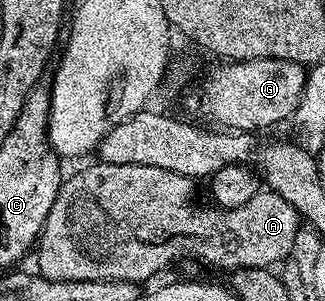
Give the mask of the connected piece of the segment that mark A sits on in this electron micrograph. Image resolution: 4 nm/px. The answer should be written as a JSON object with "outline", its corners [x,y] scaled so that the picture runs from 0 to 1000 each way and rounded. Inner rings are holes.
{"outline":[[[286,538],[268,551],[255,571],[240,571],[228,588],[194,595],[191,628],[172,645],[172,671],[160,671],[160,698],[129,754],[129,777],[111,801],[111,841],[117,837],[117,890],[138,927],[148,930],[342,930],[345,937],[406,937],[434,947],[437,930],[462,930],[483,904],[508,897],[520,877],[535,877],[545,864],[560,864],[569,850],[588,850],[597,864],[612,864],[622,877],[649,877],[658,890],[708,890],[729,897],[738,890],[825,890],[840,894],[865,880],[908,834],[917,794],[917,744],[923,721],[911,694],[886,684],[862,645],[828,631],[800,631],[751,684],[723,691],[618,691],[597,678],[597,611],[600,601],[566,578],[542,578],[529,565],[492,565],[492,551],[431,551],[428,545],[317,545]]]}

